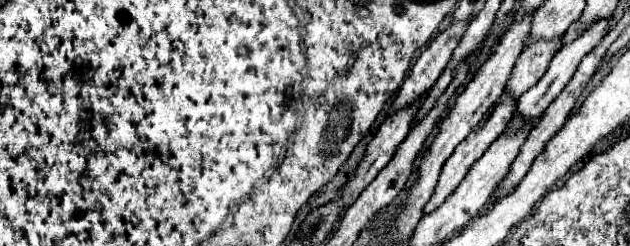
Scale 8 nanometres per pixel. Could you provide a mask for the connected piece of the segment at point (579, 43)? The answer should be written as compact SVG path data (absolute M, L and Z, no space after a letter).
M611 17L599 19L599 21L595 21L593 25L589 25L589 27L583 31L583 35L577 37L577 41L565 45L565 47L557 53L557 57L553 57L553 61L551 61L551 65L549 65L545 77L541 77L541 81L539 81L537 85L533 85L533 89L529 89L527 93L521 95L521 109L517 109L517 117L513 117L513 121L517 121L517 119L521 121L521 117L533 117L533 113L541 113L541 109L547 109L549 103L565 89L565 85L569 83L569 79L571 79L573 73L577 71L581 59L583 59L587 53L591 53L591 51L601 43L601 39L607 35L609 25L611 25Z

